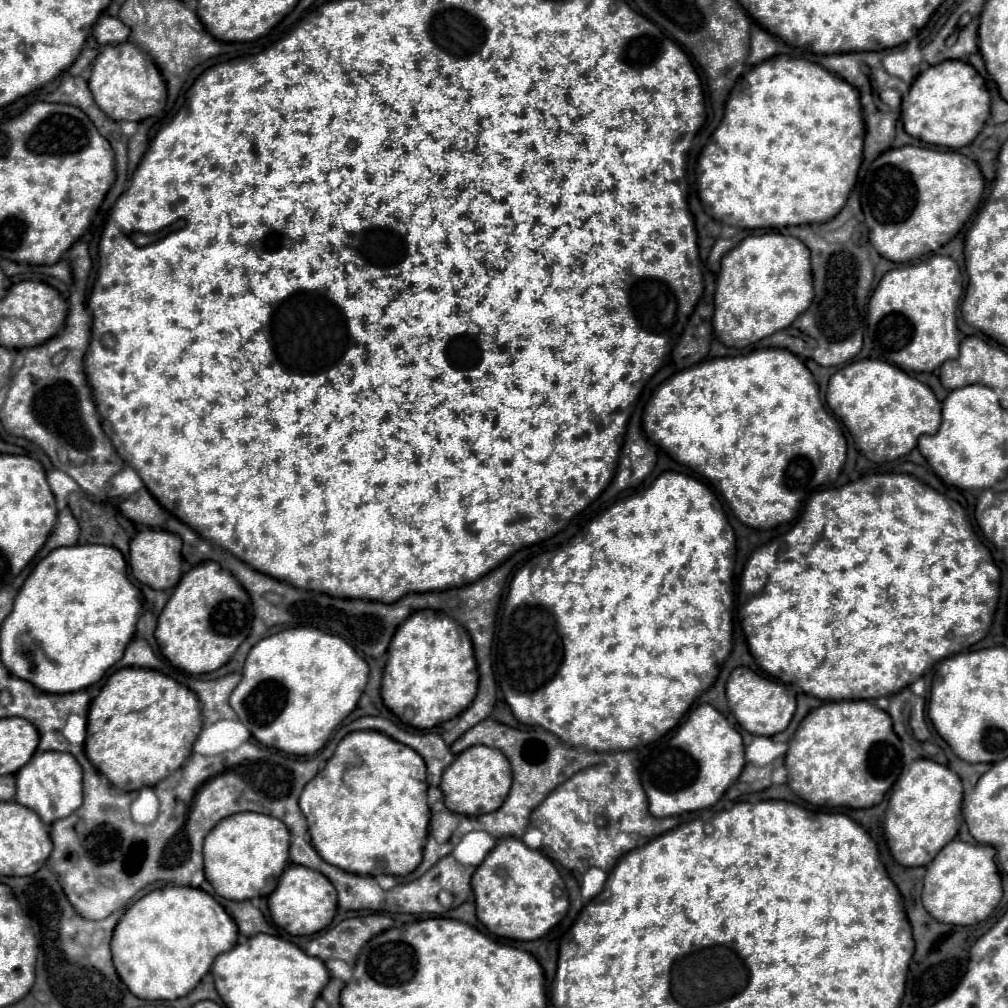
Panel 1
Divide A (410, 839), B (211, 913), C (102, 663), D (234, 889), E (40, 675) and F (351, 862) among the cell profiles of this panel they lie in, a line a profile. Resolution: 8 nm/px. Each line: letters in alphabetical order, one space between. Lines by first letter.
A F
B
C E
D

